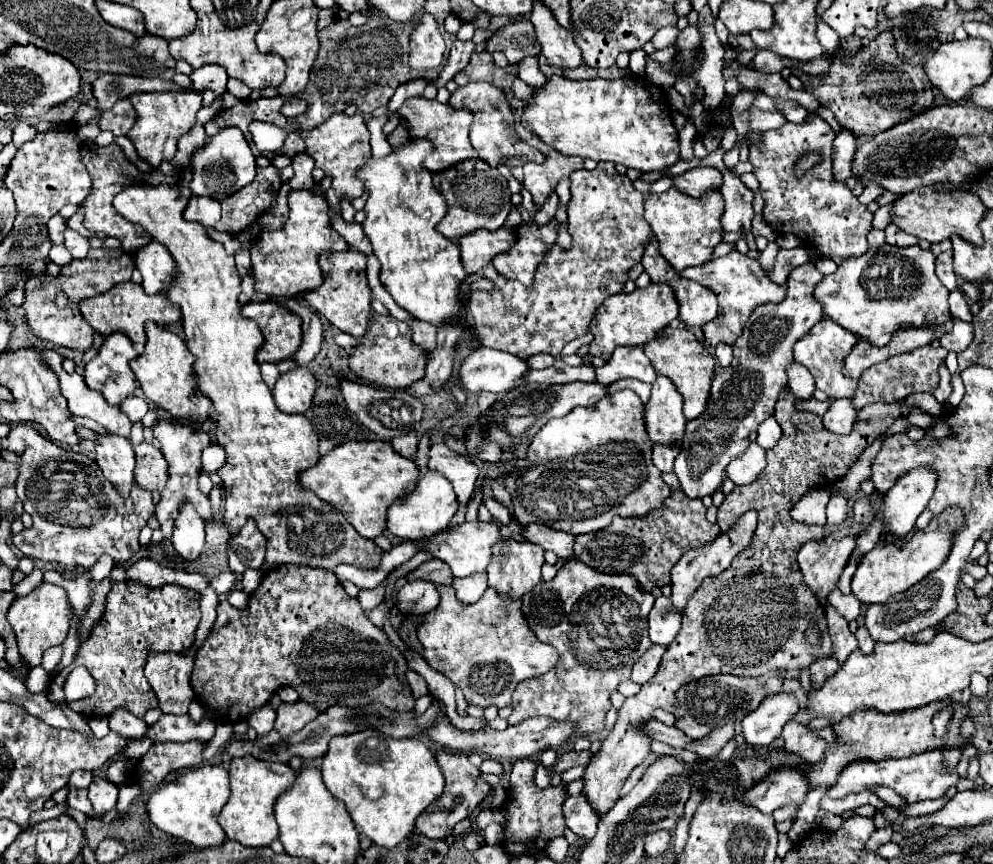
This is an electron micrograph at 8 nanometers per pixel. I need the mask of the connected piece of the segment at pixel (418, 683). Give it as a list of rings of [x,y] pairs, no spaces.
[[[407,669],[407,671],[405,671],[405,679],[407,679],[407,683],[409,683],[411,693],[413,693],[413,697],[415,697],[415,699],[419,699],[419,697],[427,695],[427,683],[425,683],[425,679],[423,679],[419,673],[415,673],[415,671]]]

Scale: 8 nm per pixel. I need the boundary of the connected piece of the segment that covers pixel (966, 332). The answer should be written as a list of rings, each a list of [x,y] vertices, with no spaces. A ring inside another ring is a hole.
[[[953,319],[953,323],[955,323],[953,329],[941,339],[941,345],[949,351],[959,353],[961,349],[969,347],[969,343],[973,341],[973,325],[959,321],[959,319]]]

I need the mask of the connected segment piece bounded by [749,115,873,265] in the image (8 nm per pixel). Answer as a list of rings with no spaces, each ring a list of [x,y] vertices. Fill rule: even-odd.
[[[809,115],[805,123],[787,123],[775,131],[767,131],[769,139],[757,147],[749,147],[749,161],[759,181],[759,191],[765,199],[763,219],[781,235],[793,233],[803,243],[809,241],[809,249],[817,249],[821,257],[833,259],[837,265],[851,255],[863,255],[867,245],[867,233],[871,229],[873,213],[857,201],[845,181],[837,181],[831,171],[831,145],[835,131],[827,121],[817,115]],[[805,151],[821,151],[823,163],[807,171],[803,177],[791,173],[795,161]]]

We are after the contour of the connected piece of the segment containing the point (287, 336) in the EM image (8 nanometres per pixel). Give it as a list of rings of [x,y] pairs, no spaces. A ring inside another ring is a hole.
[[[247,303],[241,313],[243,317],[253,319],[265,337],[265,343],[257,353],[259,363],[277,365],[279,361],[293,357],[301,347],[301,319],[277,303]]]

